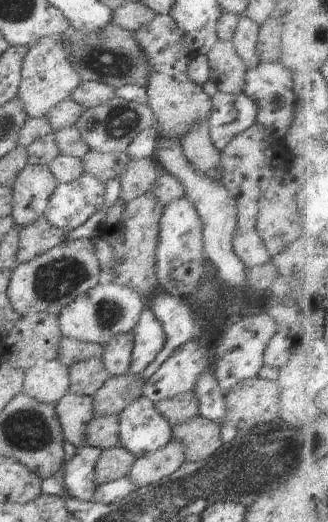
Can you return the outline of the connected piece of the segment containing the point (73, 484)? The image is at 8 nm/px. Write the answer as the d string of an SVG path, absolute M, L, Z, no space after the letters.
M89 445L76 448L74 458L63 465L64 483L74 499L92 501L98 486L95 469L102 451Z

